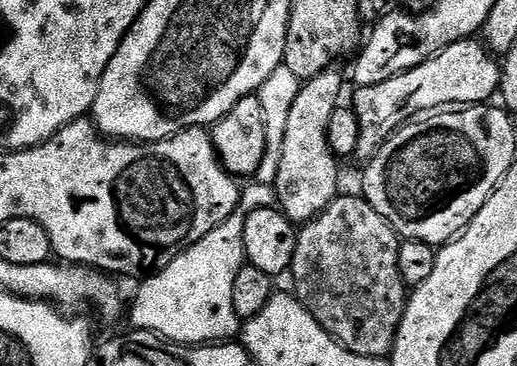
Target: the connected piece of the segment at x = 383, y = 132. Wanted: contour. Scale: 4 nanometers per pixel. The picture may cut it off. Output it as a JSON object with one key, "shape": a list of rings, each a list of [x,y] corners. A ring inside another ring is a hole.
{"shape":[[[472,37],[441,49],[421,65],[389,77],[389,81],[381,81],[381,85],[358,88],[353,106],[361,135],[357,137],[354,158],[360,161],[373,158],[392,133],[424,113],[490,104],[499,90],[500,70],[500,60],[478,38]]]}

